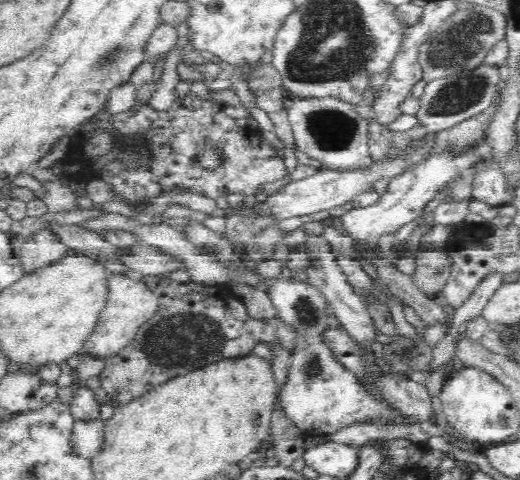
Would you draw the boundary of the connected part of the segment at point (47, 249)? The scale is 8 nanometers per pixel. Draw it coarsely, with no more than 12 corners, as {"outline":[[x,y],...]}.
{"outline":[[52,229],[33,233],[20,251],[27,274],[67,256]]}

